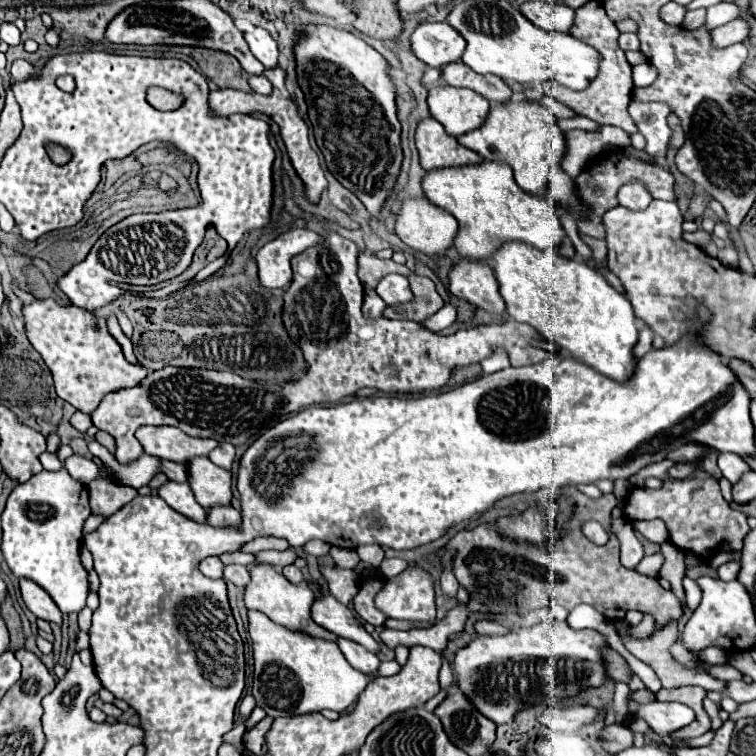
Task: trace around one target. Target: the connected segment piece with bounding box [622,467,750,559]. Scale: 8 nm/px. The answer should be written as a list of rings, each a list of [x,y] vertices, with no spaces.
[[[700,467],[682,481],[664,481],[660,489],[632,487],[630,499],[622,505],[622,513],[628,521],[662,519],[668,527],[668,541],[700,559],[710,559],[724,543],[730,545],[732,551],[742,551],[742,539],[750,531],[746,515],[730,509],[720,493],[718,481]]]

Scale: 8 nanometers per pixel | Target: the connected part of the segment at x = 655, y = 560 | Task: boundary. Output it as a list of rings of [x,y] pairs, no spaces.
[[[656,553],[656,555],[646,555],[640,563],[638,563],[638,567],[634,569],[634,571],[638,571],[638,573],[642,573],[642,575],[646,575],[646,577],[658,577],[658,573],[652,573],[652,569],[660,569],[660,565],[664,563],[664,557],[660,555],[660,553]]]

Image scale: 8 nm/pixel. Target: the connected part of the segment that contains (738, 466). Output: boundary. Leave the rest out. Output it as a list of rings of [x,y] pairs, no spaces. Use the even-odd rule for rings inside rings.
[[[722,453],[718,457],[718,467],[722,471],[722,475],[730,481],[730,483],[736,483],[742,475],[742,471],[748,471],[748,465],[744,463],[744,459],[740,459],[738,455],[734,453]]]

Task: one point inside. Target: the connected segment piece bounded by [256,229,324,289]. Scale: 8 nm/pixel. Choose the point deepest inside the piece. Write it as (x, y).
(274, 270)

